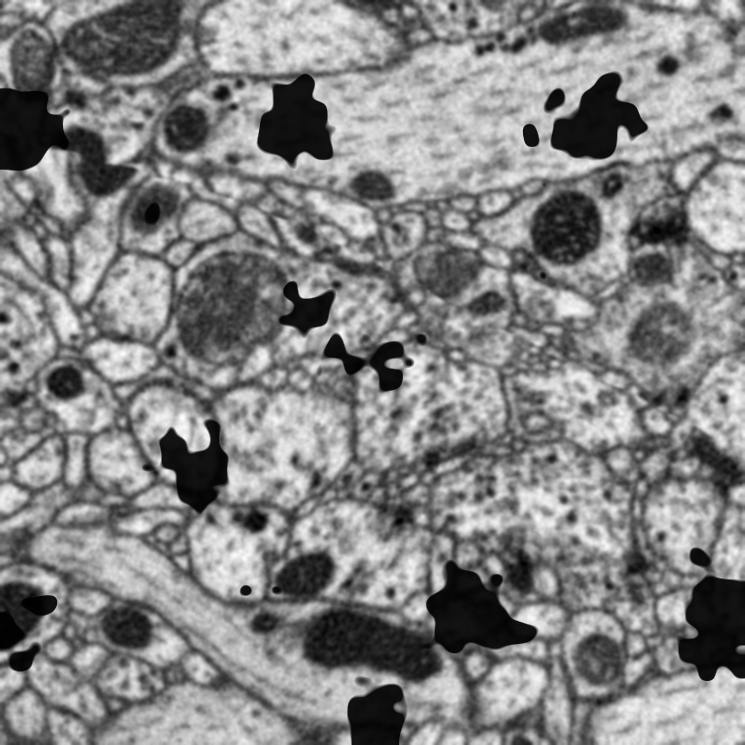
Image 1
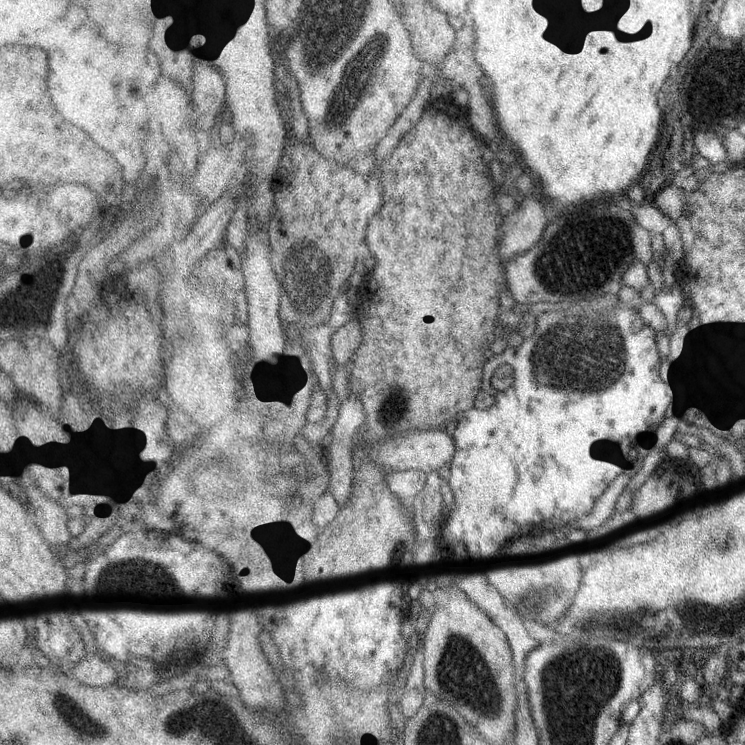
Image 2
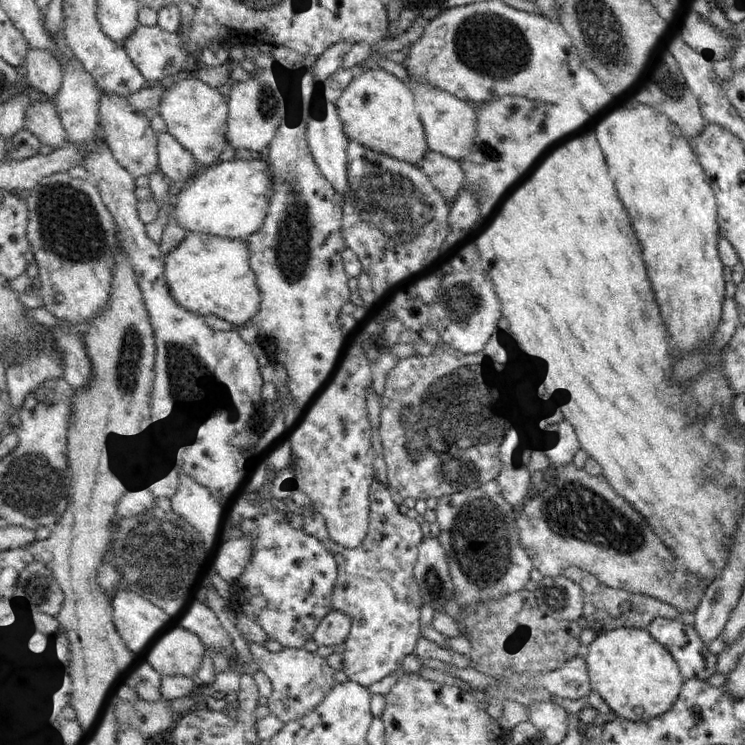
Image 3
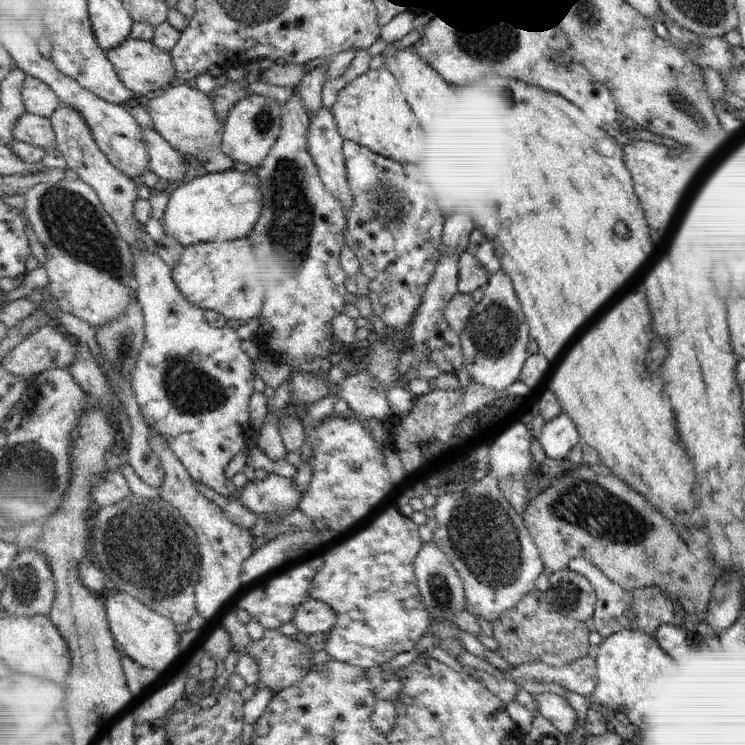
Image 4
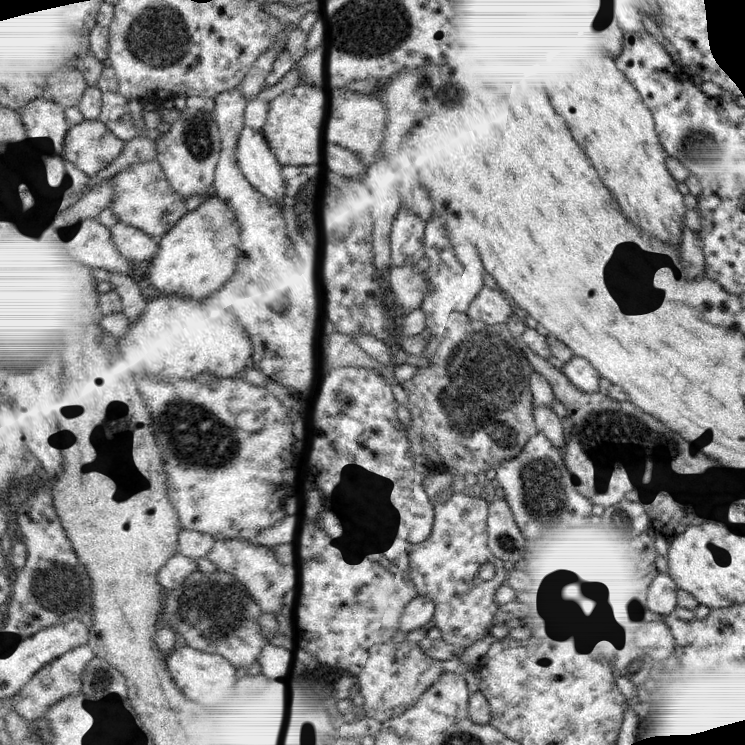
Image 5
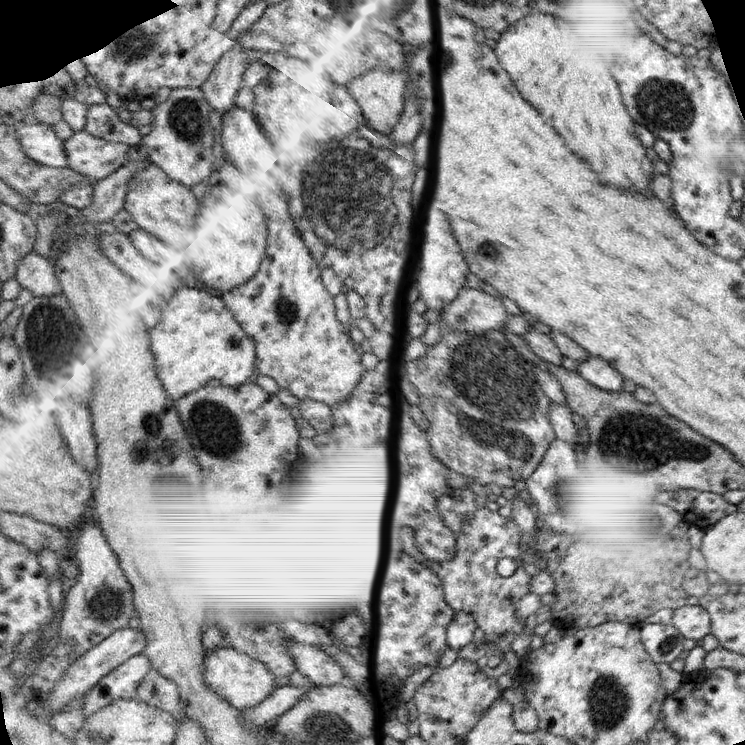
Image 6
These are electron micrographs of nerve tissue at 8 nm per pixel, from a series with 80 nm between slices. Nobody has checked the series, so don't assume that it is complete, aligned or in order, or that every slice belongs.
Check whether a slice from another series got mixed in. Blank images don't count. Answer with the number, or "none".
2

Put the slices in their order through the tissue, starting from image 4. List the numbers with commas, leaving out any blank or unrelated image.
4, 3, 5, 6, 1

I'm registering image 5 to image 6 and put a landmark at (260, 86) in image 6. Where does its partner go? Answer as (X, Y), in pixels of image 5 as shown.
(268, 104)

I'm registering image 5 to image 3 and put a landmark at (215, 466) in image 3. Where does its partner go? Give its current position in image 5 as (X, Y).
(248, 509)

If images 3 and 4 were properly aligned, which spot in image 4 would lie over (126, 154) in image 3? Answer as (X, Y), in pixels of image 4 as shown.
(125, 164)

